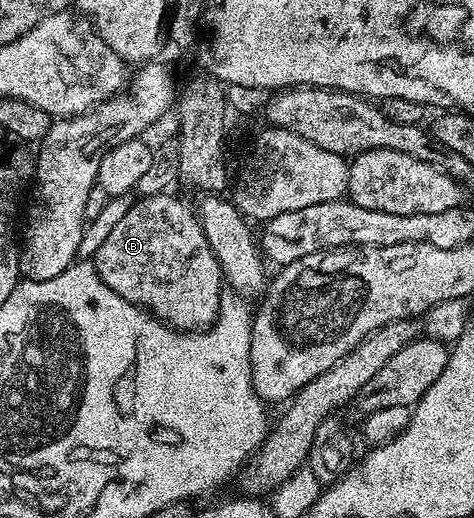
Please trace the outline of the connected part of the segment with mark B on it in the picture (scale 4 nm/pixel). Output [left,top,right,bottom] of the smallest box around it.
[91,195,222,332]

